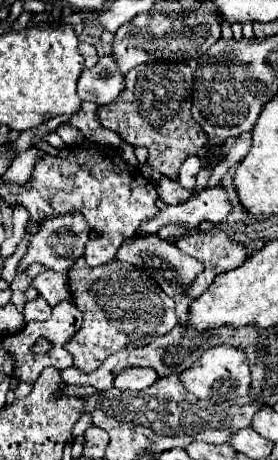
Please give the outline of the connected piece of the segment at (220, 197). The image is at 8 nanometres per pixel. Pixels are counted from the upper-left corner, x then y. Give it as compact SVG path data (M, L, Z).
M222 187L206 189L206 191L190 197L186 203L158 211L154 217L144 221L136 229L134 237L156 235L166 225L182 225L184 229L194 231L204 221L210 221L210 223L222 221L230 211L232 211L232 205L226 201L226 191Z

